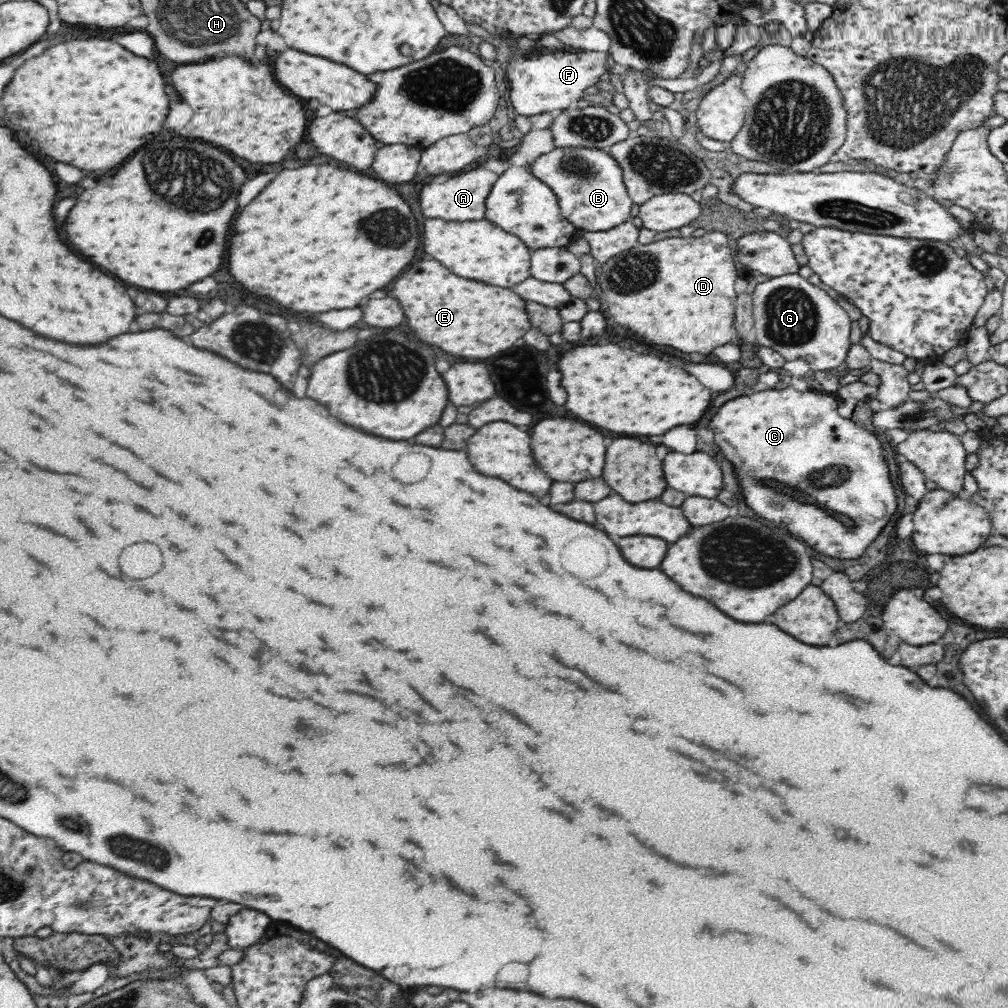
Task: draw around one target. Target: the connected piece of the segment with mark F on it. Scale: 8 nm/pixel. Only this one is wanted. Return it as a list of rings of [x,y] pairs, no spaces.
[[[583,49],[578,54],[567,52],[542,53],[538,50],[536,56],[527,56],[526,53],[522,59],[513,58],[504,69],[505,79],[510,82],[510,102],[512,110],[522,116],[536,116],[542,113],[553,113],[566,110],[573,107],[580,99],[582,94],[587,95],[589,86],[594,86],[600,82],[600,76],[609,71],[608,52]]]

